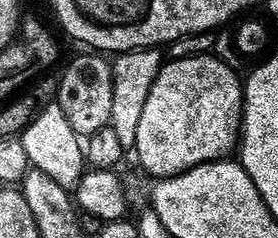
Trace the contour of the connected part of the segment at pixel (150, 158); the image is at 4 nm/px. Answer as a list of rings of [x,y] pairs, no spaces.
[[[212,53],[169,58],[147,92],[132,147],[150,179],[170,178],[199,164],[228,159],[239,142],[242,93],[242,75]]]

